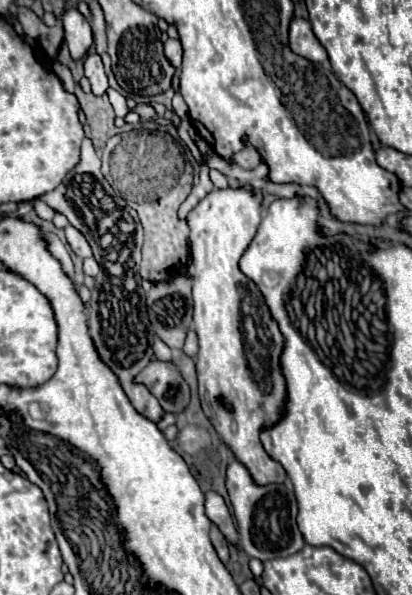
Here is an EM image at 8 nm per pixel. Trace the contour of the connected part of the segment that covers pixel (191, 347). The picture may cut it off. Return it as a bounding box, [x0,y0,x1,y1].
[182,329,198,357]

